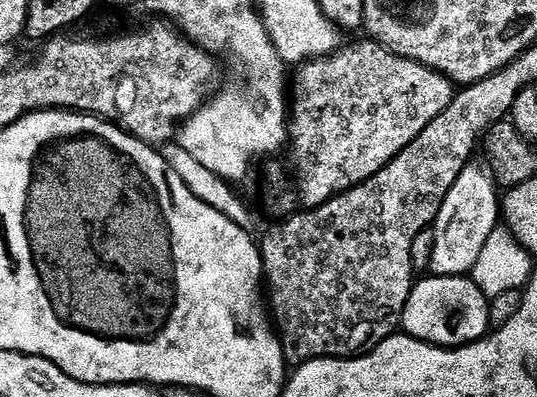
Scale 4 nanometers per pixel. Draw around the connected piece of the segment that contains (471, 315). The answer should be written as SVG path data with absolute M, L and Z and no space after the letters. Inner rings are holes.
M426 275L423 281L421 278L410 290L406 306L402 309L400 325L405 336L414 337L417 341L427 341L429 345L439 347L473 345L474 342L481 341L483 337L487 336L488 330L491 328L489 304L491 305L491 302L486 294L480 291L480 287L469 276L435 277Z

